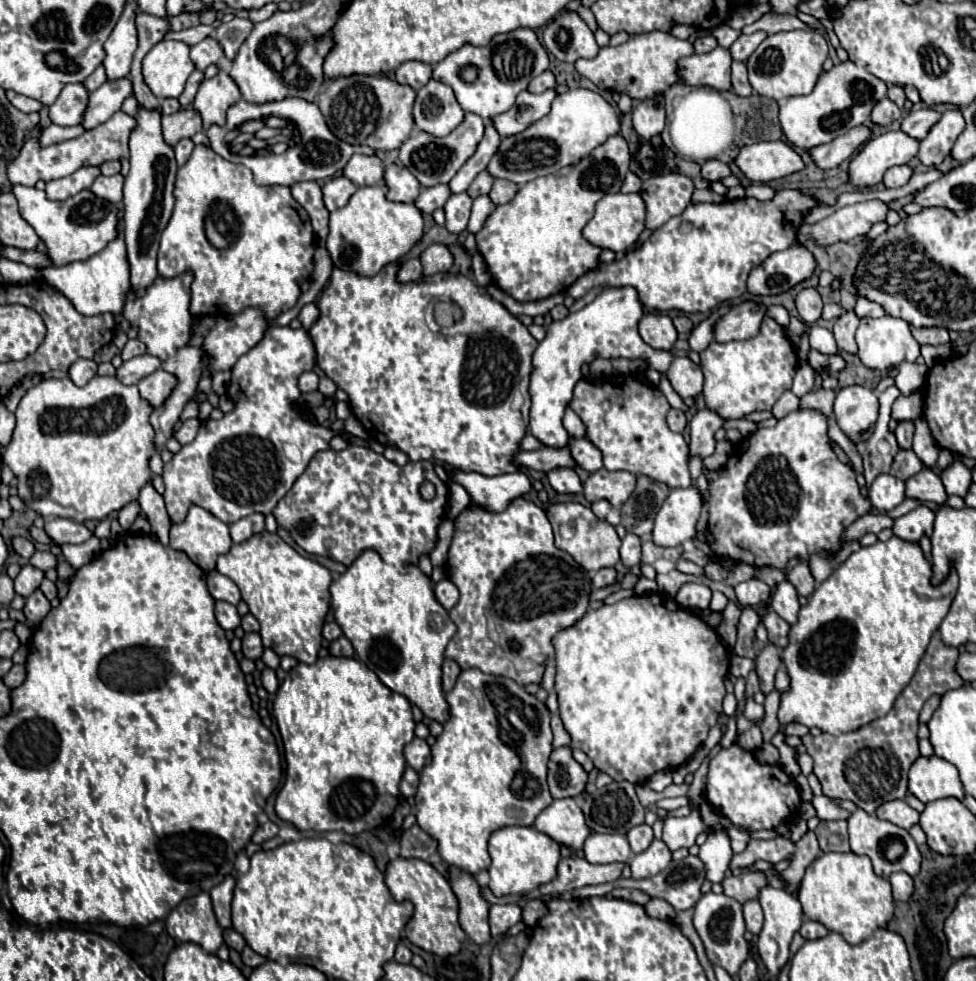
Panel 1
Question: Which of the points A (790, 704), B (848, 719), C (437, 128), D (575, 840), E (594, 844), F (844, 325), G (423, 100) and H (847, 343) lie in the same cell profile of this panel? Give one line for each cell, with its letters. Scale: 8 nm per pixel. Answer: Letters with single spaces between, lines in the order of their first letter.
A B
C G
D
E
F H

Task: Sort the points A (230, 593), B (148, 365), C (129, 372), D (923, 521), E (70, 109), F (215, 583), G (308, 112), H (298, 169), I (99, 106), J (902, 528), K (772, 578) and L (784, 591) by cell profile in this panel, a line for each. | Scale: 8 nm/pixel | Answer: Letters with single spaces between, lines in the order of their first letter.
A F
B C
D J
E
G H
I
K
L

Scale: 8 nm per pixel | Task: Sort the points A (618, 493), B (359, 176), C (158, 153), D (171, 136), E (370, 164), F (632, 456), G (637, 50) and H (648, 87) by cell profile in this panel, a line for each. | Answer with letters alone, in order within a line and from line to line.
A
B E
C
D
F
G H

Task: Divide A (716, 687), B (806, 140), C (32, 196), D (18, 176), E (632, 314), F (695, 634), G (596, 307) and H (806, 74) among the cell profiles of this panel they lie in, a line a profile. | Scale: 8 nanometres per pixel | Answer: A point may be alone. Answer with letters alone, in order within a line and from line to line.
A F
B
C
D
E G
H

